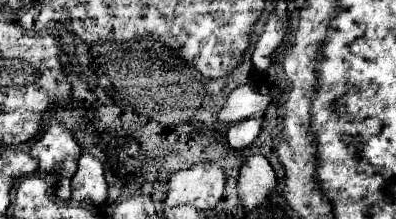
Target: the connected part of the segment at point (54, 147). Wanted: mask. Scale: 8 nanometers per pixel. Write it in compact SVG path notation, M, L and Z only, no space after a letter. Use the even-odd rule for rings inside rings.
M51 115L45 131L41 133L41 139L33 143L29 155L39 161L39 171L57 173L61 177L57 197L69 199L71 197L69 181L77 171L81 147L77 145L71 131L67 131L67 127L55 119L55 115Z

